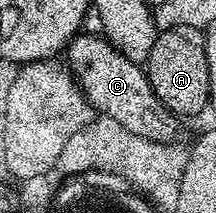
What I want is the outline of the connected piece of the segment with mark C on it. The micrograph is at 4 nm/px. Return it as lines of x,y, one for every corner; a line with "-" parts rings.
80,32
72,39
65,50
65,59
73,60
76,68
79,68
79,74
82,74
83,81
87,83
92,100
119,116
119,120
124,121
135,139
147,143
167,139
163,134
163,124
171,115
153,91
146,72
142,68
131,68
128,58
110,41
103,41
99,35
87,32

